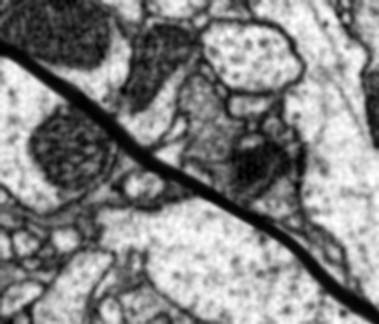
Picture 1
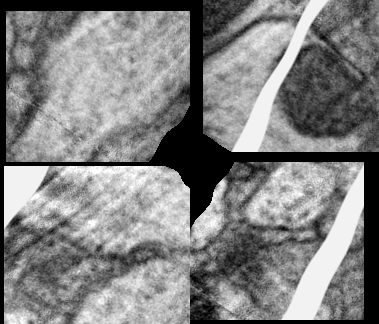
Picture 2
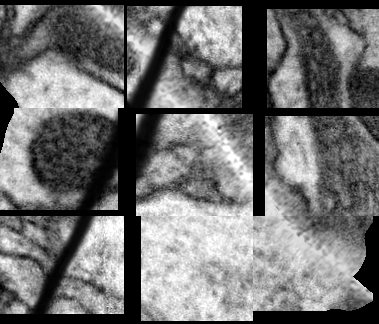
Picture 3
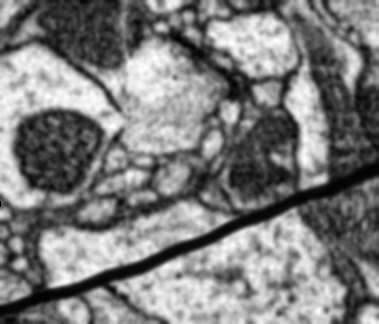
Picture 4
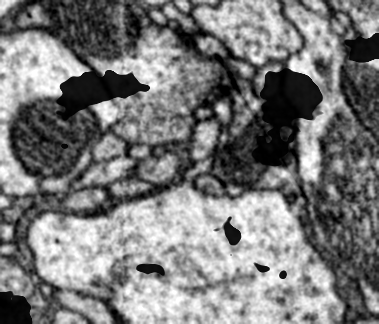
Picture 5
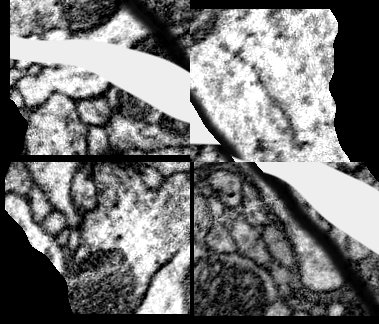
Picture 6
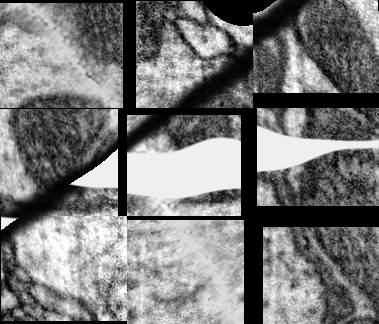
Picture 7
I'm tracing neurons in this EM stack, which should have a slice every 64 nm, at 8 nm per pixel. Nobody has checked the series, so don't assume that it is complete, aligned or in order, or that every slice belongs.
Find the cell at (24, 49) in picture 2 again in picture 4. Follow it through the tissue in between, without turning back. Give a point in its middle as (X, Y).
(144, 199)

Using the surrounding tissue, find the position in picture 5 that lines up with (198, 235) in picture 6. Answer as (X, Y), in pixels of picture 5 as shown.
(117, 128)

